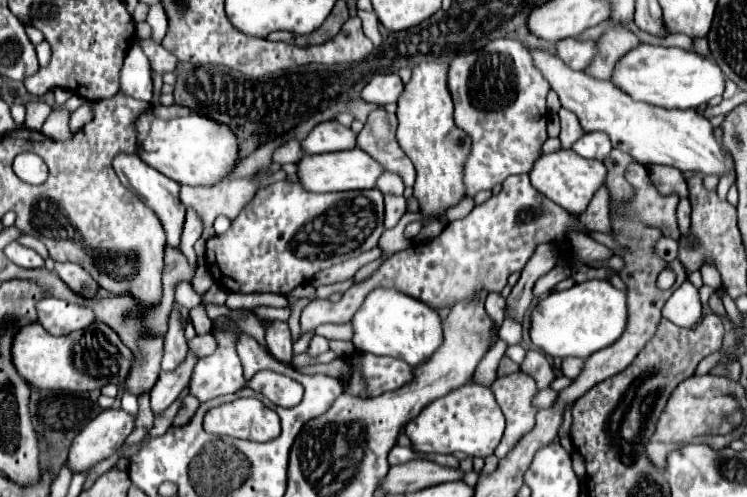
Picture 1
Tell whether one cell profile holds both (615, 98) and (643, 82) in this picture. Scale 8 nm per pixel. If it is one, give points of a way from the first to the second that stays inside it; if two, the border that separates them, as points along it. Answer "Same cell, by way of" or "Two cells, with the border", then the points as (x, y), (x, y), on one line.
Two cells, with the border (612, 80), (616, 87), (625, 91), (632, 99), (658, 107), (665, 107), (666, 109), (697, 109)

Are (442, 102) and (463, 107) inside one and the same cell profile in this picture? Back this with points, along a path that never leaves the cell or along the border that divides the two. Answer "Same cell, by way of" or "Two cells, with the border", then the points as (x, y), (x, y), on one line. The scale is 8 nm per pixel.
Two cells, with the border (449, 64), (447, 82), (454, 104), (453, 118), (456, 125), (462, 131), (465, 131), (471, 139), (471, 151), (463, 168), (465, 187)

